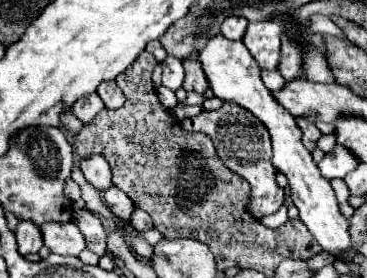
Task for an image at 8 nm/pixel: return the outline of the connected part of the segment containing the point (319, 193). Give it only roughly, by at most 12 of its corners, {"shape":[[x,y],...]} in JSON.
{"shape":[[241,41],[199,51],[211,91],[269,131],[273,167],[323,251],[343,257],[349,221]]}

